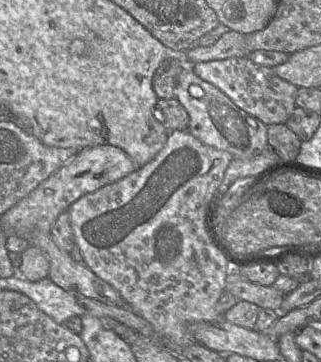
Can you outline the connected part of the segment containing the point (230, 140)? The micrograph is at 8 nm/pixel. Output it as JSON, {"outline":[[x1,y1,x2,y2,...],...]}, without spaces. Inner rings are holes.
{"outline":[[193,68,181,72,175,88,175,98,189,115,189,133,203,143,227,151,233,158,239,159,252,158,267,148,267,126,235,105,213,84,198,77]]}

